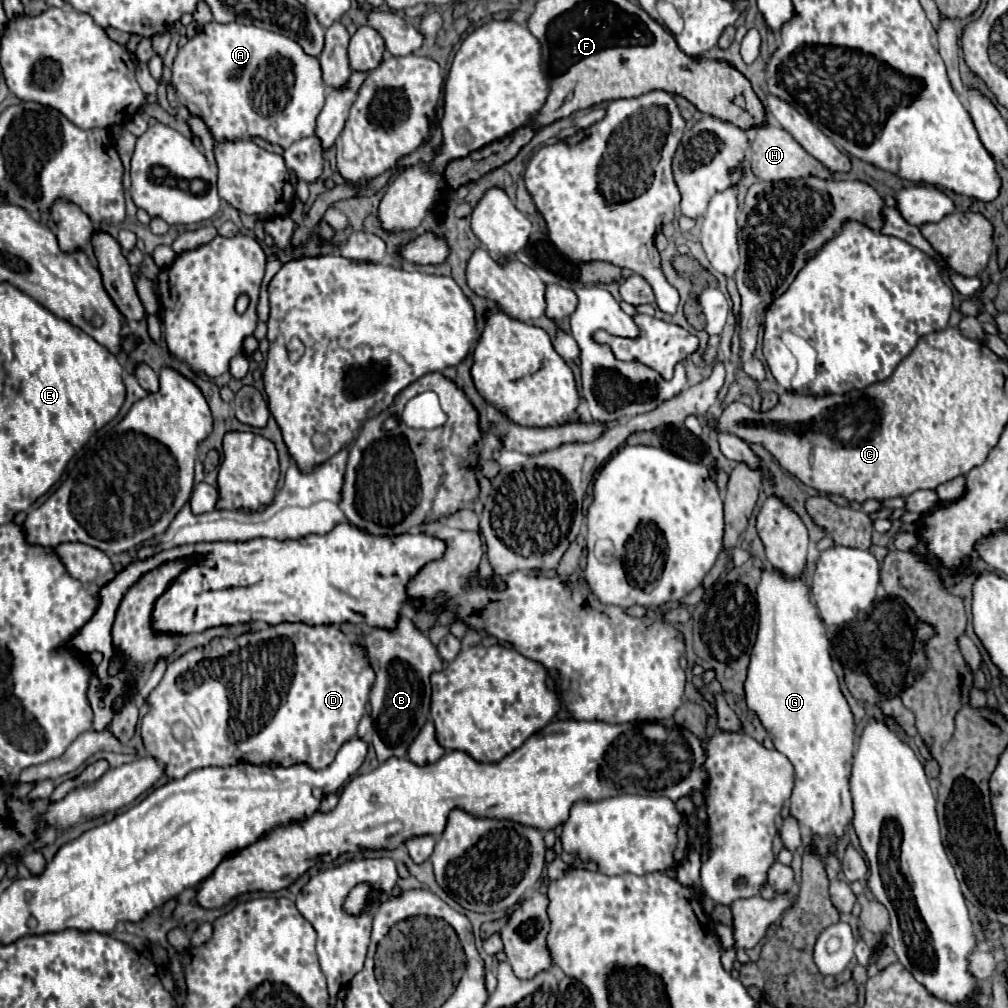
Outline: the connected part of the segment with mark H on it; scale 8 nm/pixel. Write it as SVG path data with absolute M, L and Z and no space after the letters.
M764 124L756 128L756 138L752 142L752 172L760 180L776 182L776 180L790 180L790 178L806 178L806 176L816 176L828 180L832 174L828 168L824 168L816 158L812 158L784 128Z

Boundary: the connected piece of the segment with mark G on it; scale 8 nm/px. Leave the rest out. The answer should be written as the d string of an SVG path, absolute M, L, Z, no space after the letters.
M778 570L762 574L758 584L758 608L760 626L758 638L752 648L750 668L746 678L746 702L774 736L774 748L790 758L796 770L796 786L790 798L790 814L820 836L842 836L852 820L850 798L850 768L854 752L854 718L846 698L840 692L838 678L832 670L828 640L824 636L824 624L816 614L808 598L808 586L804 578L788 580Z

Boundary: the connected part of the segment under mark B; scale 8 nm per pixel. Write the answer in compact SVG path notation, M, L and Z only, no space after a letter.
M400 618L396 630L372 630L360 640L360 644L368 650L368 662L376 672L376 682L370 694L370 716L374 722L372 746L380 762L388 760L390 756L404 758L412 740L418 736L430 716L430 674L440 672L444 664L436 652L436 646L426 634L416 630L408 618Z

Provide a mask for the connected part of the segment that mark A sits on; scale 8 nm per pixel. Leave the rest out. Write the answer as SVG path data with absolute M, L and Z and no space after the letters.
M208 22L184 48L178 50L178 56L172 64L172 84L176 86L178 82L188 82L196 92L206 92L210 116L204 122L216 142L260 136L270 144L278 144L282 148L288 148L292 142L314 134L316 116L324 106L326 92L318 58L308 56L300 48L300 44L284 34L236 22Z

